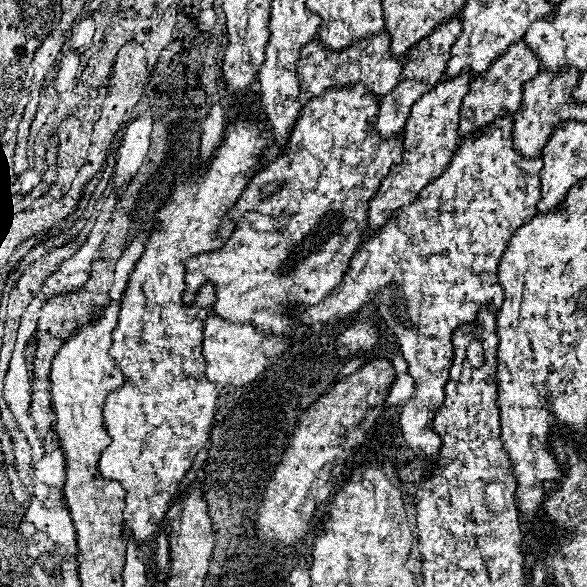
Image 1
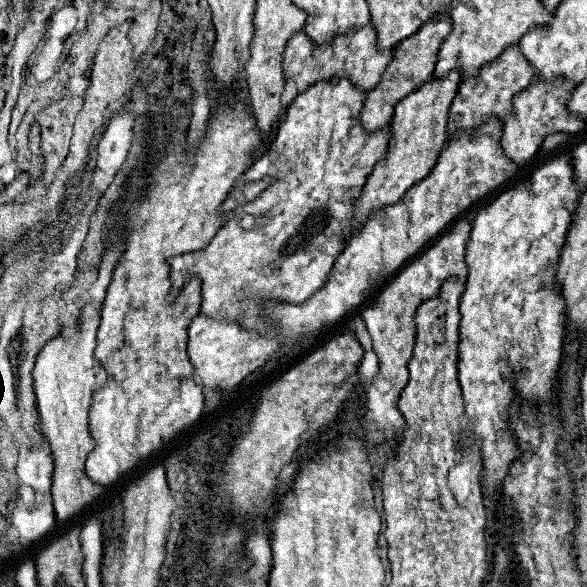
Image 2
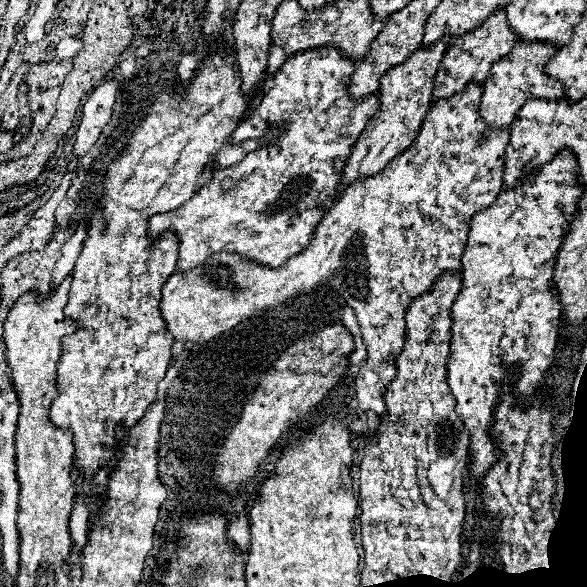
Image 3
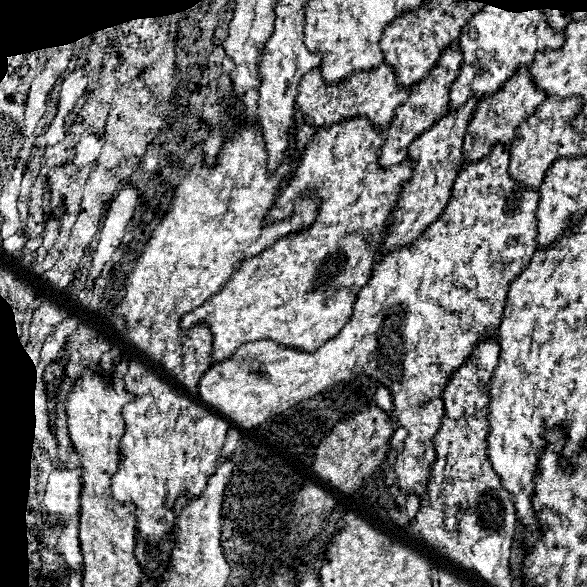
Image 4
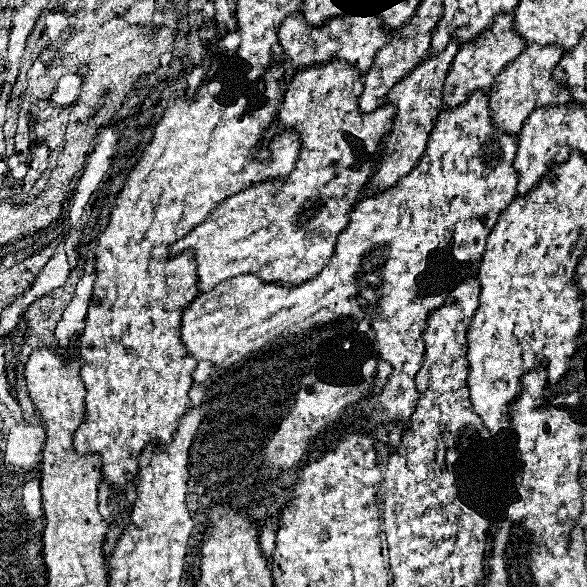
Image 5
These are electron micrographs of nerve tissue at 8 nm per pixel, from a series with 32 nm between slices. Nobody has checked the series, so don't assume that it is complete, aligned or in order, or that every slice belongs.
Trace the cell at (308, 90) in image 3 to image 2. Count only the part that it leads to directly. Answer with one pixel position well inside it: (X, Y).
(283, 246)

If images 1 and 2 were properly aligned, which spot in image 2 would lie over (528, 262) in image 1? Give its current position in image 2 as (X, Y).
(494, 240)

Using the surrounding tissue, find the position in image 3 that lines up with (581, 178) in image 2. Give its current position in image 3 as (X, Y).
(580, 184)

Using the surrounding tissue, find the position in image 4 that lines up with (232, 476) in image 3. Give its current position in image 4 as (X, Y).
(297, 540)

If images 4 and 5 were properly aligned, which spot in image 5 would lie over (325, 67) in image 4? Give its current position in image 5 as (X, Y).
(306, 13)

